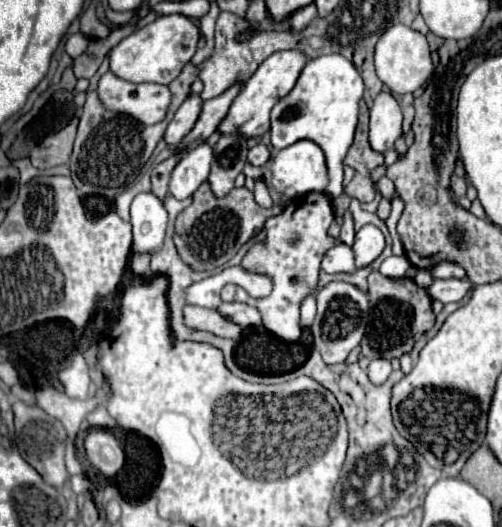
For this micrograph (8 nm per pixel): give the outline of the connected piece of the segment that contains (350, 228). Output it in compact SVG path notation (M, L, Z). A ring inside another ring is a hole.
M350 212L344 214L344 222L340 226L340 240L346 244L352 244L352 240L354 240L354 220L352 220Z

